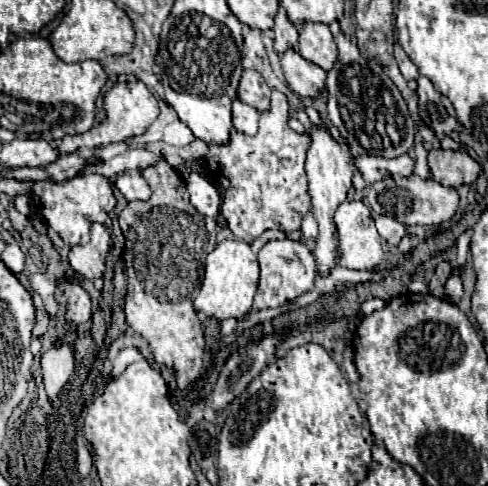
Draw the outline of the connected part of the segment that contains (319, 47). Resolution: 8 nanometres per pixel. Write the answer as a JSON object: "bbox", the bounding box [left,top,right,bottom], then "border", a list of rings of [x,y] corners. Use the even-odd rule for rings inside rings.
{"bbox":[298,22,338,70],"border":[[[304,22],[300,26],[300,38],[298,38],[300,54],[308,62],[320,66],[322,70],[330,70],[338,58],[338,48],[332,40],[332,32],[326,24],[314,24]]]}

